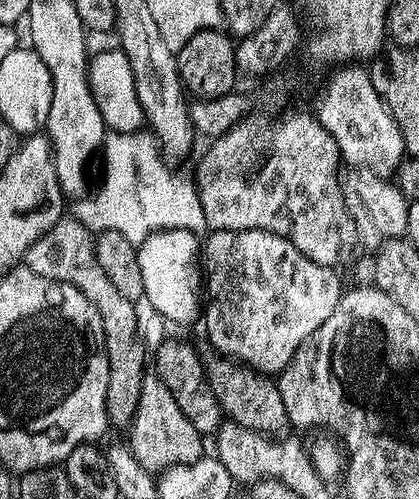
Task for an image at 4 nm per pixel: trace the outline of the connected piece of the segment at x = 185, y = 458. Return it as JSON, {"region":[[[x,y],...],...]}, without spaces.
{"region":[[[145,376],[130,429],[133,431],[130,448],[134,459],[153,475],[175,465],[189,465],[205,456],[205,438],[194,427],[194,423],[182,415],[182,407],[178,407],[178,403],[174,403],[174,395],[170,395],[170,387],[166,387],[166,383],[158,376]]]}

